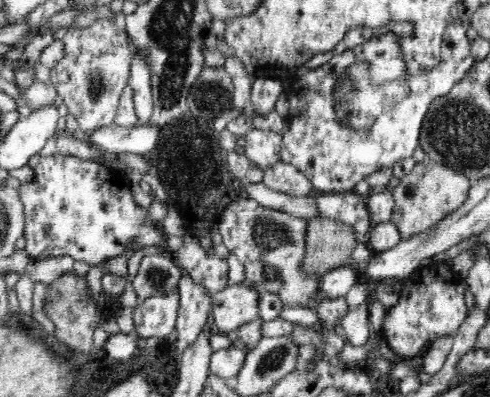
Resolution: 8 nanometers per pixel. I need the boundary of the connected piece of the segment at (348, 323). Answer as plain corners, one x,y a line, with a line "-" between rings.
367,301
359,304
353,311
348,311
339,321
338,330
342,337
355,347
365,346
373,337
372,324
369,321
370,312

